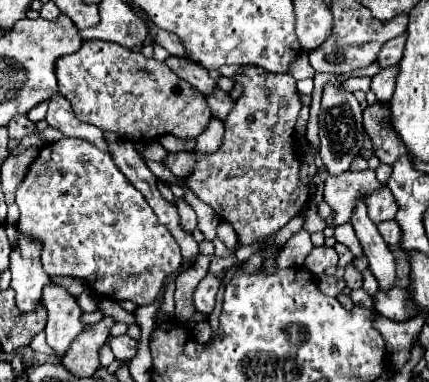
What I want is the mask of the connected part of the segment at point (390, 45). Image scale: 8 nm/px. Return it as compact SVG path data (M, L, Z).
M403 32L401 36L385 42L385 46L381 48L381 52L377 56L377 62L381 64L381 68L399 64L399 56L403 56L403 44L405 44L405 40L407 40L407 32Z

